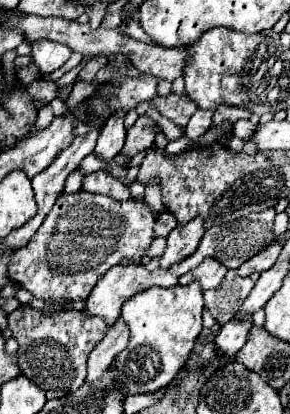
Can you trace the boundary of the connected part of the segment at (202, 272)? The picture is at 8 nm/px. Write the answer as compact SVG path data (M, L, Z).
M208 257L208 259L206 259L204 263L200 263L196 269L188 271L186 275L182 275L182 277L180 277L180 285L188 285L188 283L192 283L192 281L198 281L198 283L202 285L202 291L206 291L206 289L216 289L216 287L222 283L226 271L228 271L228 269L226 269L224 265L220 265L216 259Z

